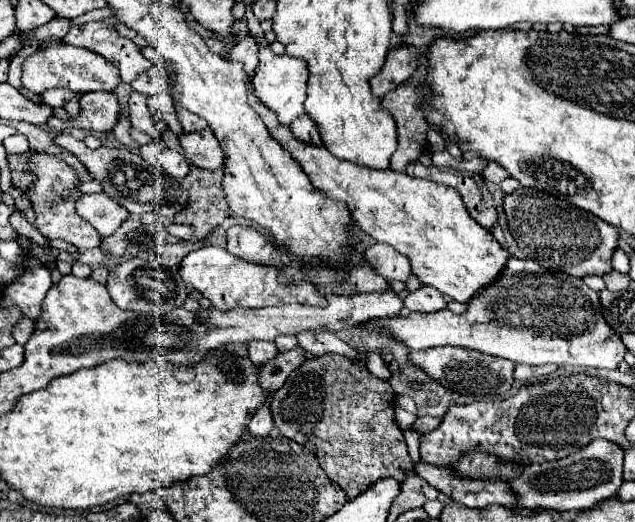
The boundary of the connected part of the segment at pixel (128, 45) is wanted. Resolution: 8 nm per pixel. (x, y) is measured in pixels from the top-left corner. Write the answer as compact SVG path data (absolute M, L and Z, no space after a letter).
M102 21L74 25L70 33L62 37L62 41L68 45L86 47L106 57L110 63L114 63L120 69L122 83L132 83L142 71L146 71L152 65L140 53L140 47L134 41L120 37L112 25Z

